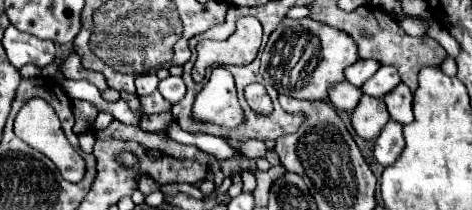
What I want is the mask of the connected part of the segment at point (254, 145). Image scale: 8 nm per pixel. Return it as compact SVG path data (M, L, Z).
M253 139L253 141L227 141L227 143L231 147L235 147L239 153L243 153L245 157L249 157L249 159L265 157L265 153L267 153L265 143L263 141L257 141L257 139Z

